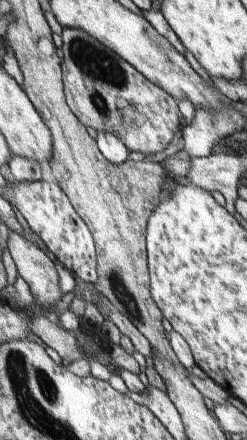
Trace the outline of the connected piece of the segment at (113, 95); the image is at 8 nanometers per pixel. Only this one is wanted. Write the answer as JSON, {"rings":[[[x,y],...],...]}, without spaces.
{"rings":[[[63,28],[63,82],[68,106],[76,114],[77,119],[85,127],[93,127],[97,132],[112,133],[121,139],[128,147],[129,153],[139,151],[145,155],[153,155],[165,151],[173,141],[175,133],[179,131],[179,109],[177,101],[167,91],[157,87],[148,77],[137,68],[105,47],[100,40],[96,40],[88,32],[79,28]]]}

